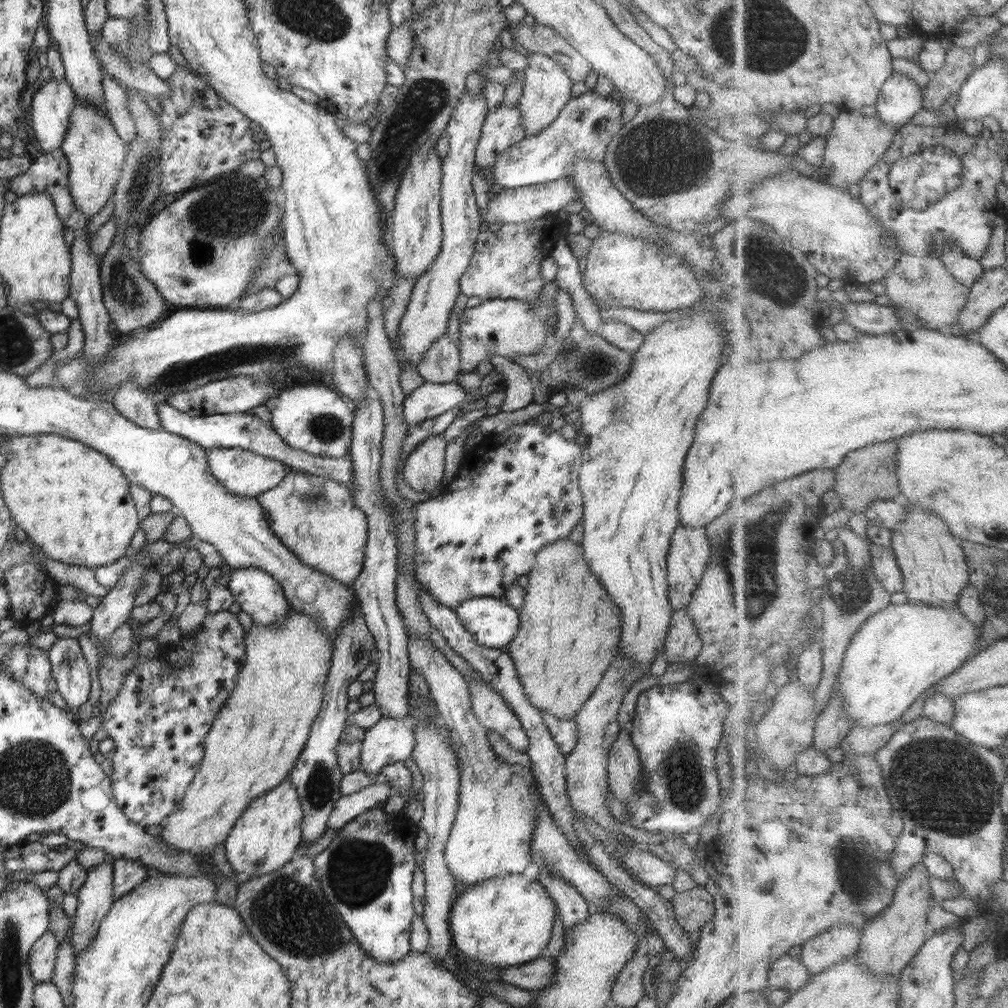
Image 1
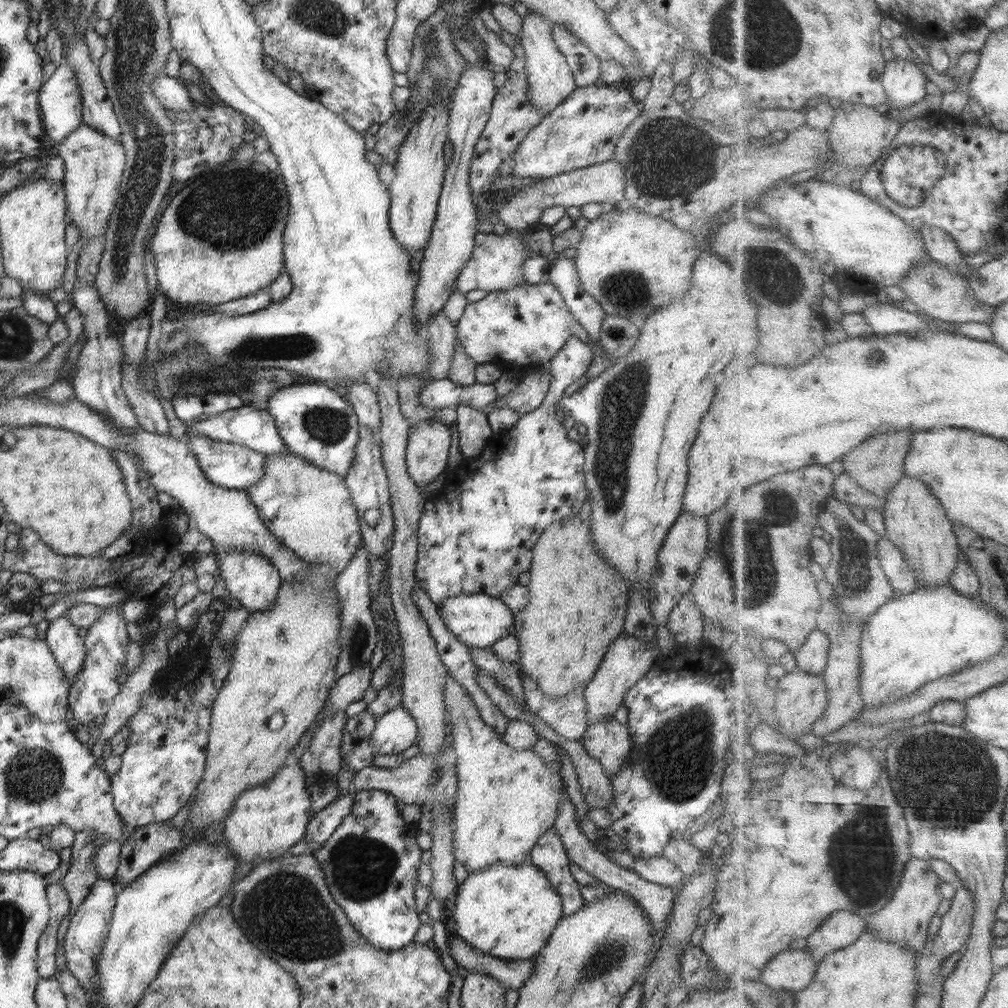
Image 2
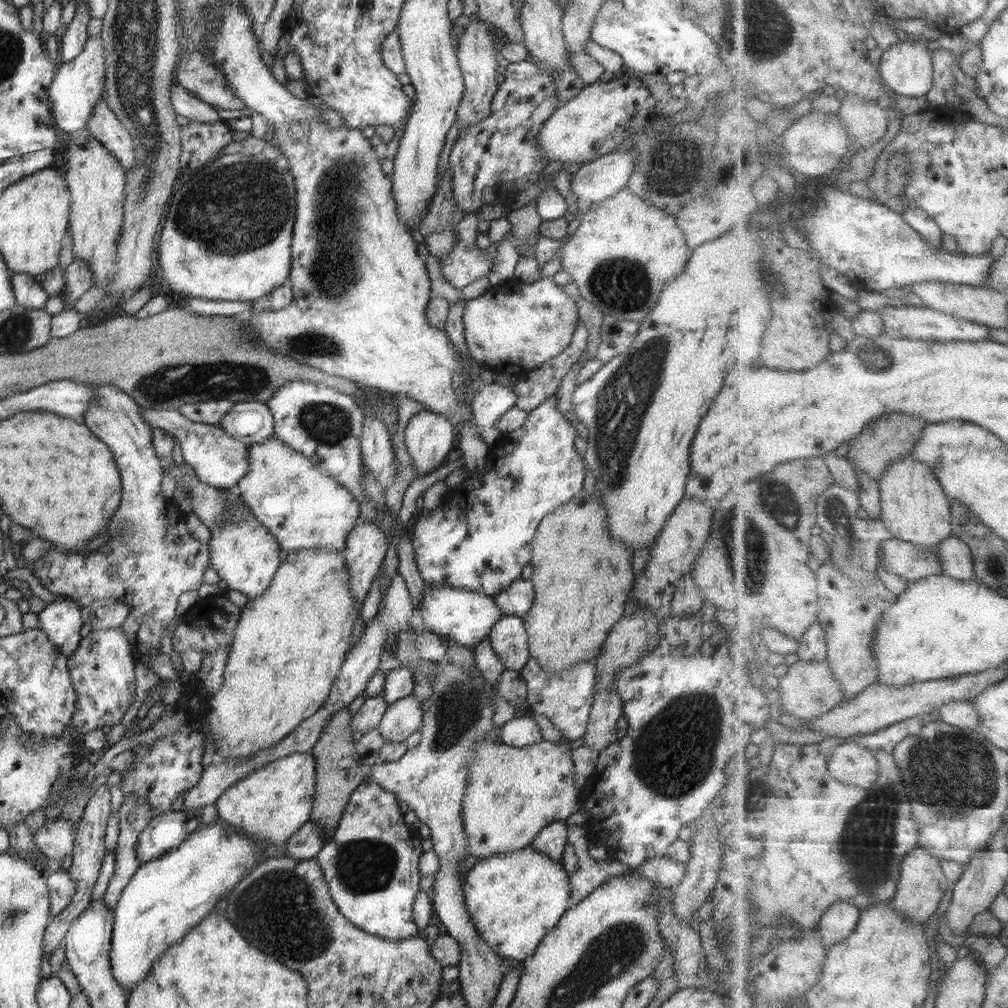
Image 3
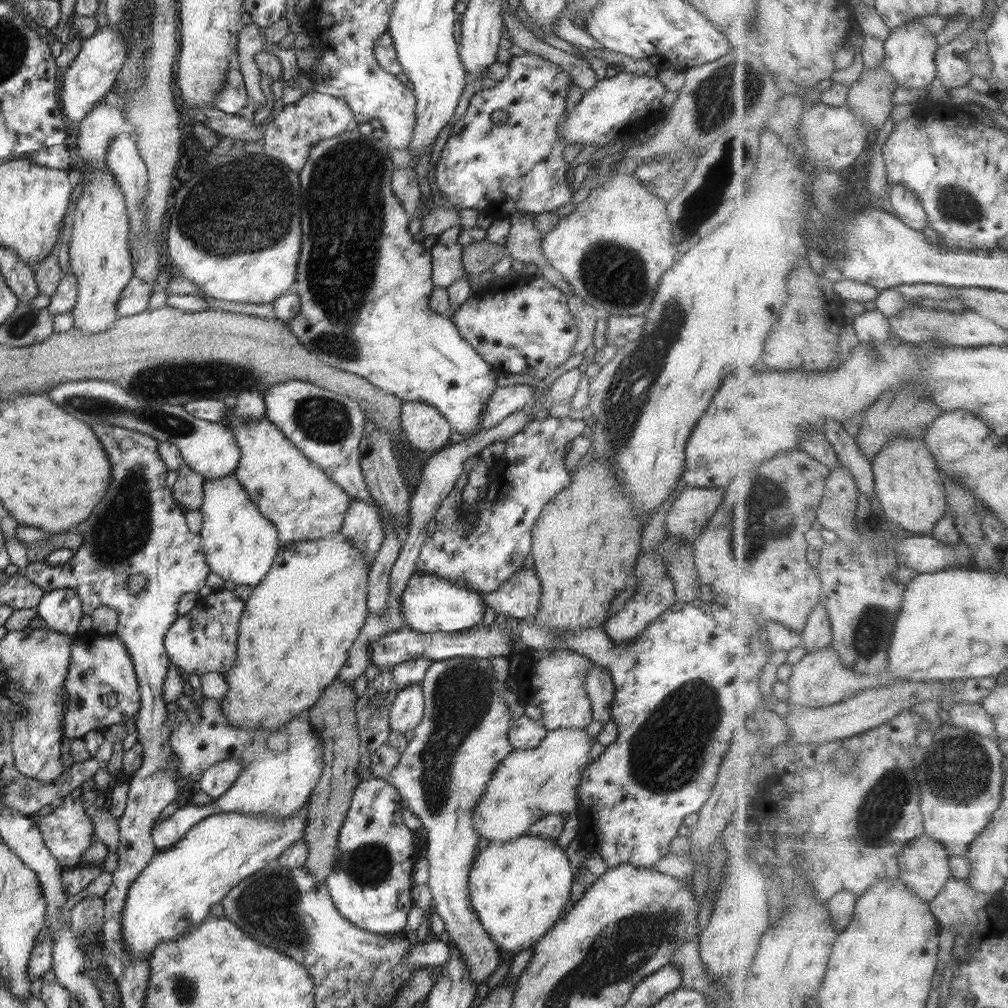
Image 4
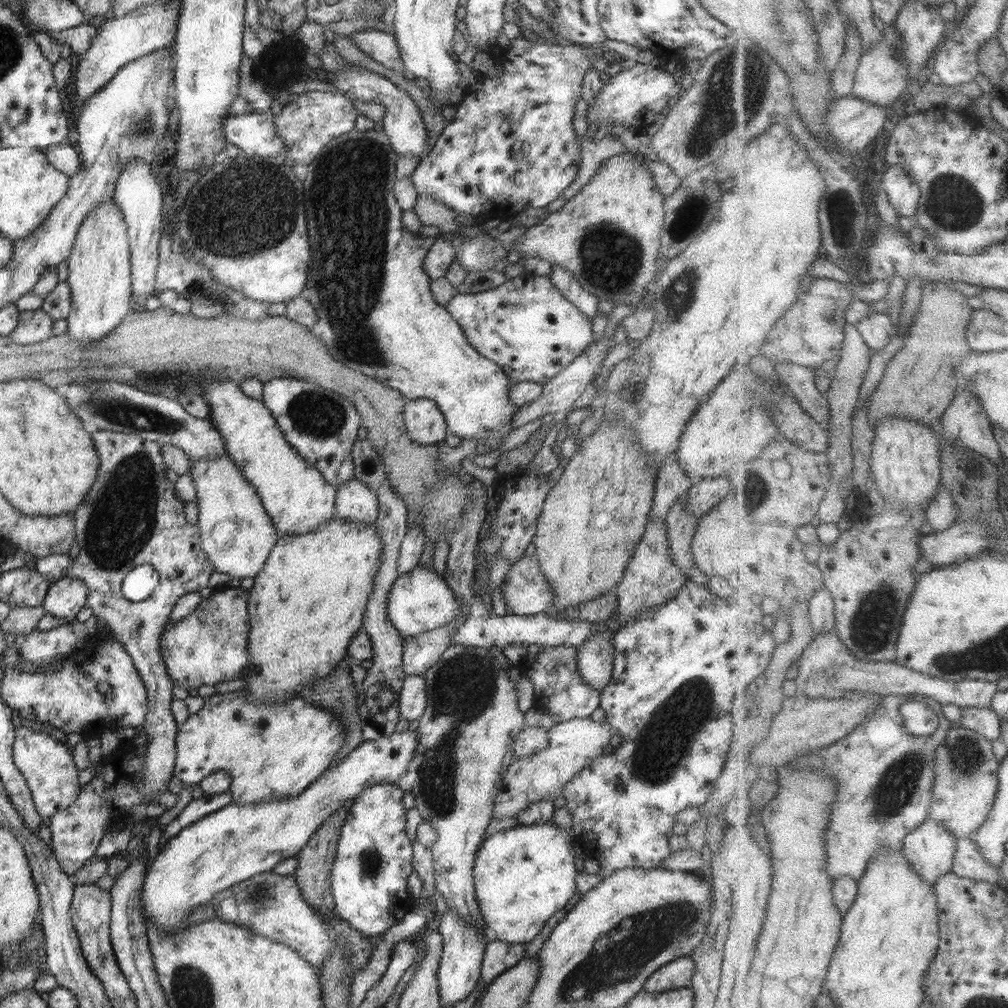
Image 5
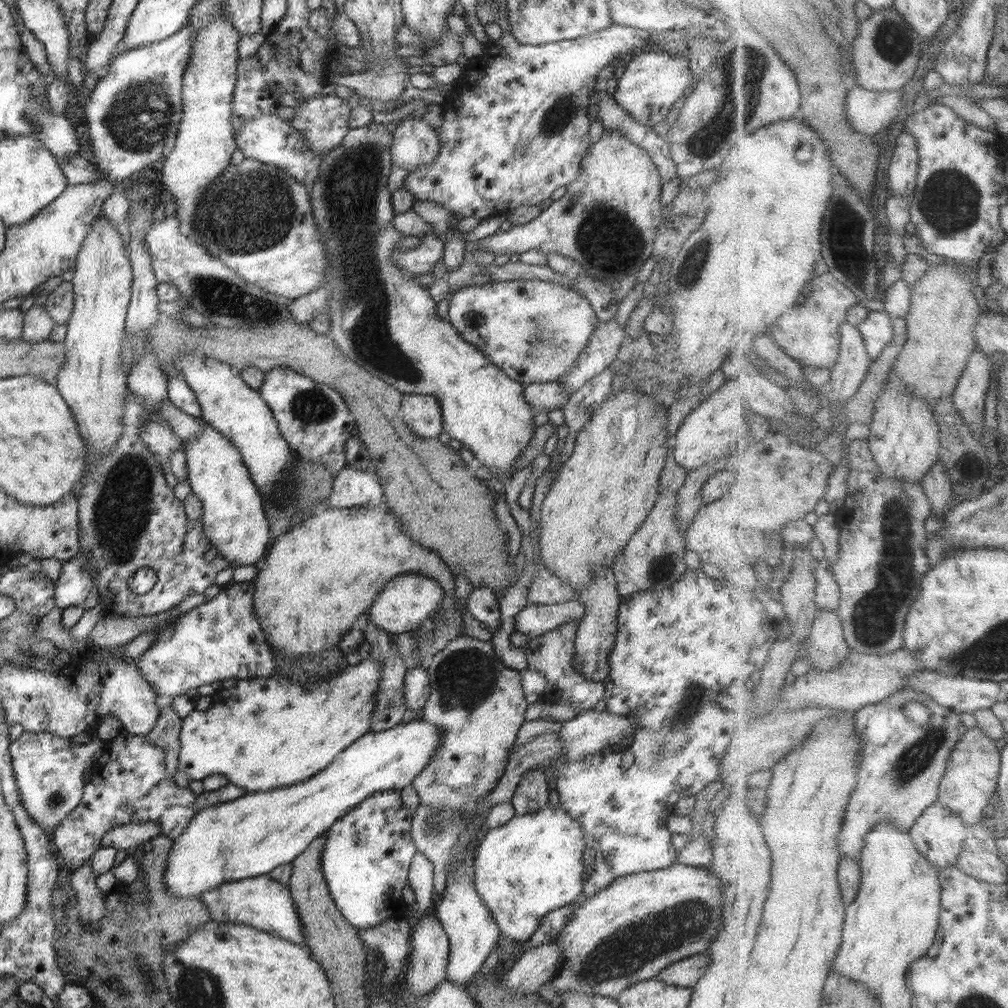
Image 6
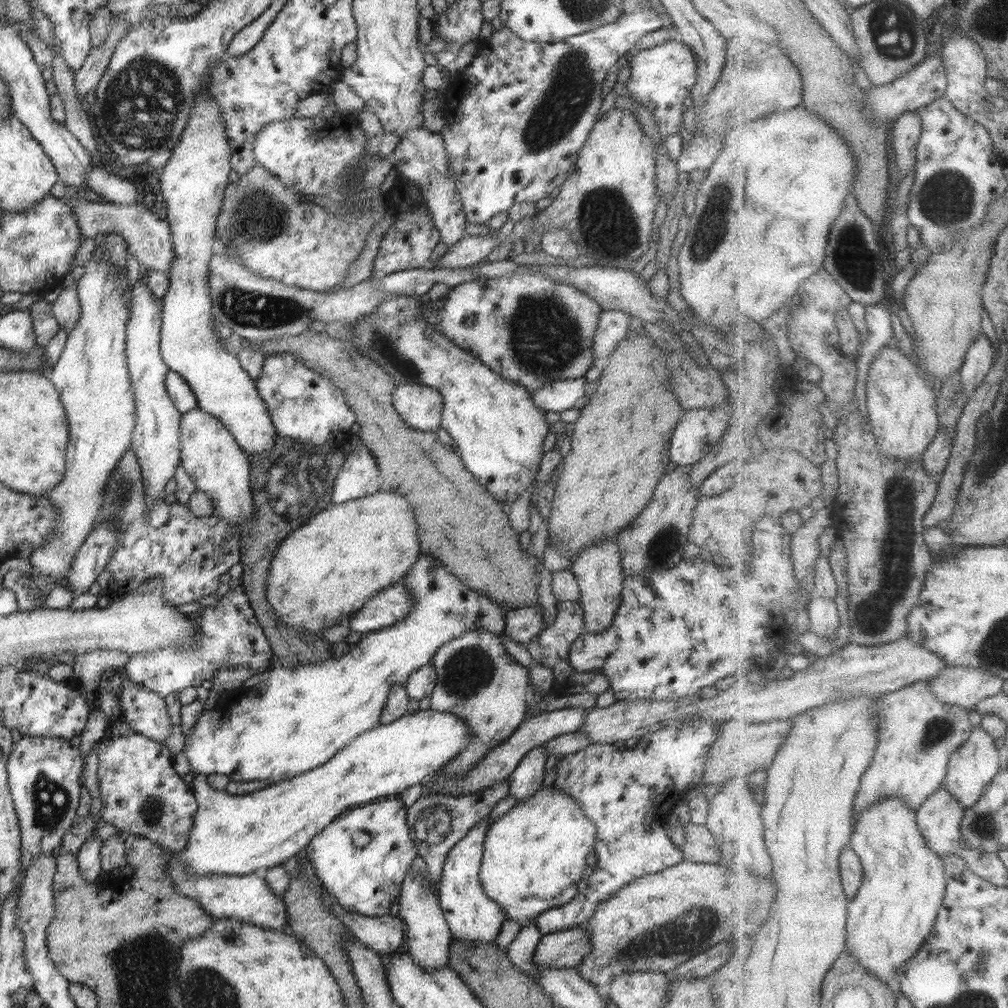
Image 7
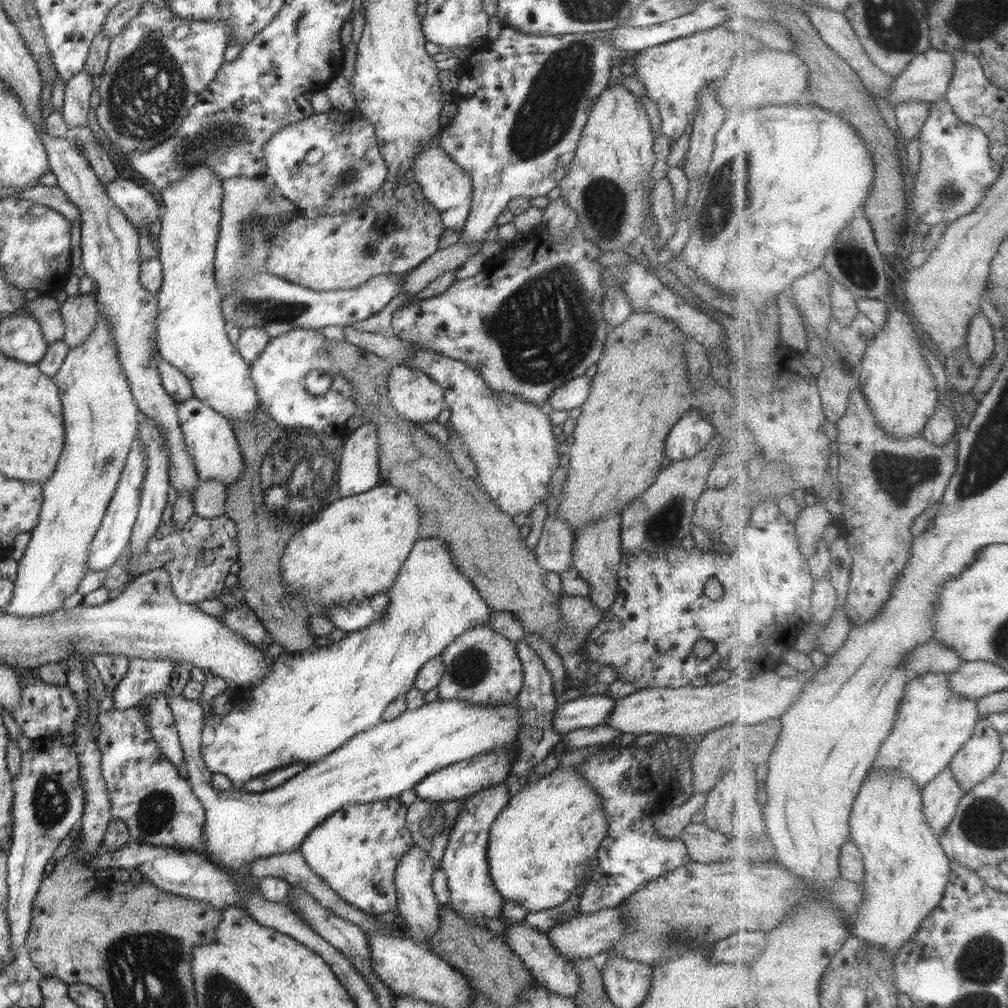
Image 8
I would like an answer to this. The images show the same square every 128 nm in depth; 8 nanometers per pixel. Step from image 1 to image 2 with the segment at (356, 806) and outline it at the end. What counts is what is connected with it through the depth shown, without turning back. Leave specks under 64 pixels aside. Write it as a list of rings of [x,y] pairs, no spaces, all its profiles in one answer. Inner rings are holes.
[[[354,792],[340,795],[332,801],[324,810],[315,813],[307,824],[305,829],[304,841],[314,841],[321,848],[324,842],[327,842],[332,833],[342,824],[344,816],[352,812],[354,806]]]

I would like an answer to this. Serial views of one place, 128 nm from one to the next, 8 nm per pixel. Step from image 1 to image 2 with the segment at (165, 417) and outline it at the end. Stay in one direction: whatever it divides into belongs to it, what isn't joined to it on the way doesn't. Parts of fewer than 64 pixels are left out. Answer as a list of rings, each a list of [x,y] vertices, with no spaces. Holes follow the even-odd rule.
[[[245,404],[240,408],[228,409],[226,412],[210,416],[208,419],[186,420],[184,426],[186,426],[186,433],[194,432],[194,434],[200,434],[200,436],[206,436],[206,438],[212,438],[212,440],[242,445],[256,450],[264,457],[274,456],[274,454],[276,456],[288,456],[292,453],[279,435],[273,416],[266,410],[258,410],[258,408],[246,406]]]

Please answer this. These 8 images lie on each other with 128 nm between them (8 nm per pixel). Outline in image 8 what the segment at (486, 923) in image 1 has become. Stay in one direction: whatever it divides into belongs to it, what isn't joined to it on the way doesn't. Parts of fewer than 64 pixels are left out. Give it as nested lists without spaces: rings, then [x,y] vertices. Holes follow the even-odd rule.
[[[578,766],[576,768],[557,768],[551,774],[541,778],[541,780],[538,780],[536,783],[526,784],[517,794],[510,797],[504,810],[498,814],[496,820],[492,823],[488,840],[487,858],[488,870],[490,872],[490,878],[492,878],[492,882],[494,882],[494,888],[498,890],[498,894],[500,894],[504,900],[522,904],[529,912],[540,912],[540,910],[548,910],[548,908],[560,906],[560,904],[564,904],[564,902],[570,898],[572,893],[580,890],[586,880],[585,872],[588,866],[590,866],[590,859],[597,854],[600,844],[604,841],[606,833],[608,833],[608,820],[606,820],[604,810],[602,810],[602,806],[600,806],[600,801],[602,800],[600,800],[600,796],[596,794],[596,790],[579,776],[577,768]]]

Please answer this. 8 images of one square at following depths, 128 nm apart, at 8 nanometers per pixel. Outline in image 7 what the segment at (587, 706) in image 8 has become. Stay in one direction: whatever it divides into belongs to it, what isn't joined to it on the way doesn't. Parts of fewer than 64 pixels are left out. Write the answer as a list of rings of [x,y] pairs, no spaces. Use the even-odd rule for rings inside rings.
[[[562,708],[554,710],[553,712],[543,712],[540,716],[527,718],[527,720],[524,720],[520,724],[520,727],[514,734],[510,736],[508,741],[505,741],[502,745],[496,746],[490,753],[486,754],[486,756],[478,762],[477,766],[473,767],[473,770],[468,775],[465,775],[464,779],[453,779],[452,781],[441,779],[441,782],[436,787],[430,788],[434,789],[432,793],[469,795],[470,793],[478,793],[482,789],[493,786],[494,784],[504,782],[518,767],[518,763],[528,754],[528,751],[543,746],[556,736],[578,732],[583,726],[583,720],[585,720],[585,714],[587,714],[587,712],[588,711],[581,708]]]

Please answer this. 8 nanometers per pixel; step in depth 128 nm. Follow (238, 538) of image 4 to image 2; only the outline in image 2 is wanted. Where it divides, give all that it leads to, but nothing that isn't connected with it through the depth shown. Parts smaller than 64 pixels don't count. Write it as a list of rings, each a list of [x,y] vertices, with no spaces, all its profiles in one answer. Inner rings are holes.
[[[215,548],[215,554],[218,564],[217,577],[224,580],[232,599],[239,600],[241,606],[250,612],[264,612],[274,606],[283,580],[268,558],[254,552],[226,552],[224,548]]]

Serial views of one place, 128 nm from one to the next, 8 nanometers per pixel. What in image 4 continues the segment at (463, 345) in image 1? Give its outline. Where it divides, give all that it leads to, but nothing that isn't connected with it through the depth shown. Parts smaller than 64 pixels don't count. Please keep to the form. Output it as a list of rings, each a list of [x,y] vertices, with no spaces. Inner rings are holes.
[[[518,276],[498,287],[487,287],[472,292],[464,305],[458,311],[451,312],[449,318],[452,318],[464,340],[471,344],[482,360],[488,362],[501,376],[510,373],[531,376],[541,381],[570,358],[572,347],[578,341],[580,332],[574,316],[568,309],[567,298],[544,276]]]

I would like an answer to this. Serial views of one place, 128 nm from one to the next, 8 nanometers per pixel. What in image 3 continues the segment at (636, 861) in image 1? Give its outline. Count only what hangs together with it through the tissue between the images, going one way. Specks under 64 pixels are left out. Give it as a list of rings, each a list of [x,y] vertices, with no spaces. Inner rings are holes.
[[[666,856],[647,860],[635,872],[650,882],[658,882],[664,888],[672,889],[685,877],[686,870],[684,862]]]

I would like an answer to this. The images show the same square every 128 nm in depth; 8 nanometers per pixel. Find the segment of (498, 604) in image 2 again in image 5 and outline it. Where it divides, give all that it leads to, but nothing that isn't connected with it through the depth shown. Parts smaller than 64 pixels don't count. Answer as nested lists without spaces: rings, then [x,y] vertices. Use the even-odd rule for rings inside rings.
[[[416,567],[399,574],[388,592],[388,615],[392,625],[398,629],[399,635],[405,637],[416,636],[440,626],[454,622],[460,614],[460,599],[454,595],[452,588],[444,580],[444,576],[428,567]]]

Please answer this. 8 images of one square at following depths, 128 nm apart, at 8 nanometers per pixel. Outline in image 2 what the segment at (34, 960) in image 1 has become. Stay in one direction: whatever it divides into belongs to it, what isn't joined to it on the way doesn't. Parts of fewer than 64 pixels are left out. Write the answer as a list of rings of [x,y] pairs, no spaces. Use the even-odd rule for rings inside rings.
[[[62,880],[47,882],[47,899],[50,905],[50,922],[44,929],[38,943],[36,966],[41,978],[53,978],[56,971],[56,950],[58,950],[58,928],[60,922],[69,912],[71,902],[68,894],[62,886]]]

